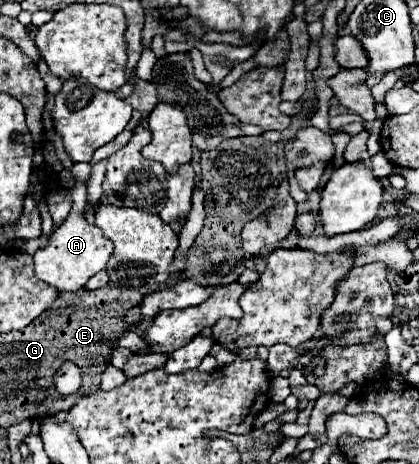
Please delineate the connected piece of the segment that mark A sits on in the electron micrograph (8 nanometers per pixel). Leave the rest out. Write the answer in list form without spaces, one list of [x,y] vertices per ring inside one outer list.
[[[76,182],[76,186],[72,188],[72,200],[74,204],[72,204],[68,218],[58,228],[54,228],[48,244],[34,252],[36,278],[54,286],[60,292],[80,290],[88,282],[90,276],[106,268],[106,262],[114,248],[112,242],[100,234],[100,228],[88,224],[84,218],[84,206],[86,206],[86,184],[84,182]]]

